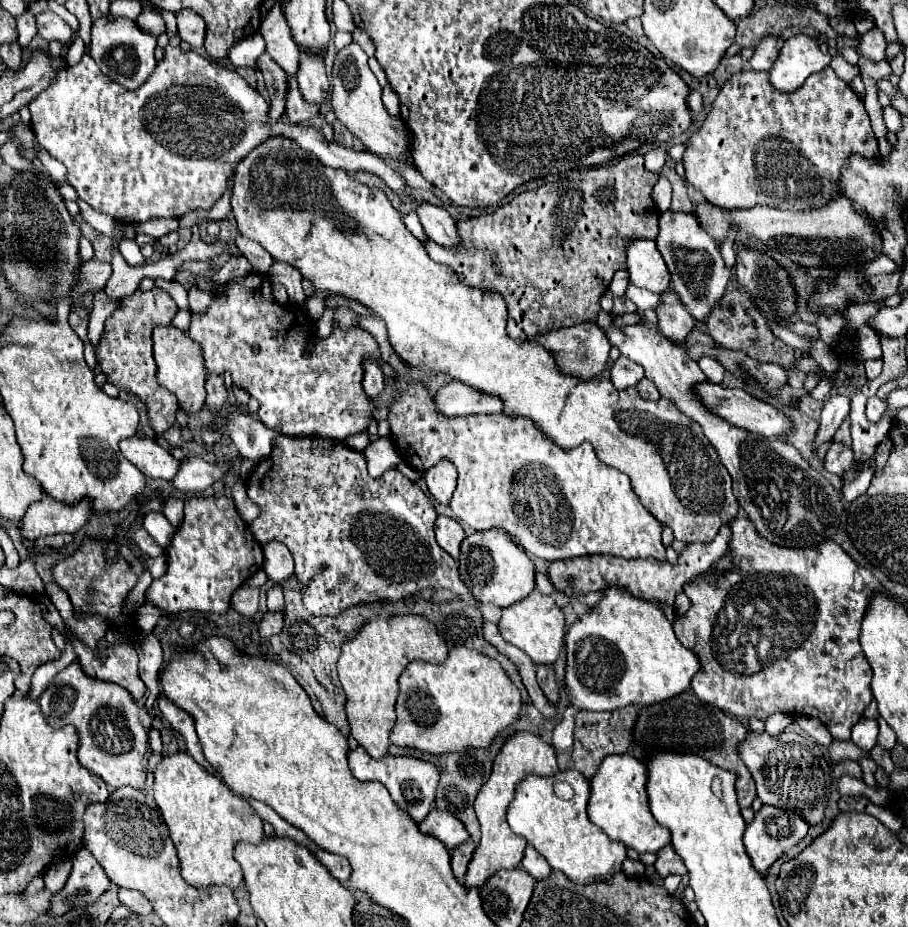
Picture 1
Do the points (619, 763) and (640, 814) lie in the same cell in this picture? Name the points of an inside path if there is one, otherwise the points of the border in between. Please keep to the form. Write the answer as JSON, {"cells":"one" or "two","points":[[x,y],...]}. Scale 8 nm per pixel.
{"cells":"one","points":[[626,774],[621,802]]}

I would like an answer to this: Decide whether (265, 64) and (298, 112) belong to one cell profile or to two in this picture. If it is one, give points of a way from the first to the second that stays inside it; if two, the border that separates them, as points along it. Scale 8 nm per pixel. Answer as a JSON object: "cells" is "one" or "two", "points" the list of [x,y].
{"cells":"two","points":[[284,116],[287,81],[289,75]]}

